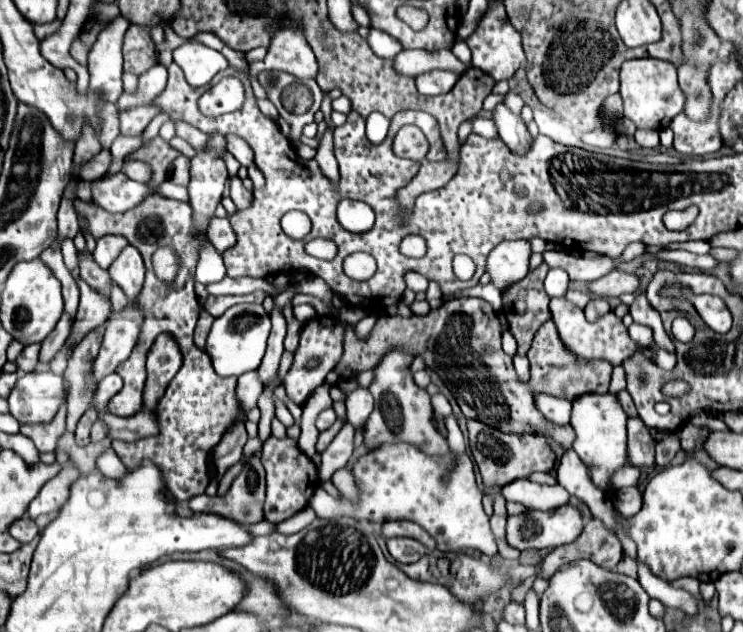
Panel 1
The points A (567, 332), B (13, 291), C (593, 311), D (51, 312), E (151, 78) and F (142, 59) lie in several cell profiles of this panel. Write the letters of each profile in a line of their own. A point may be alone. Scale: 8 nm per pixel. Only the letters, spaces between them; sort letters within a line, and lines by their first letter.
A
B D
C
E
F

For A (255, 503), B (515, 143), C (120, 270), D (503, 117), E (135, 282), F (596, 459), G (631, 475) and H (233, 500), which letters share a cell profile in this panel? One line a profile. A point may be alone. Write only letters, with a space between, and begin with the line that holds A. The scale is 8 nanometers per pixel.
A H
B D
C E
F
G

